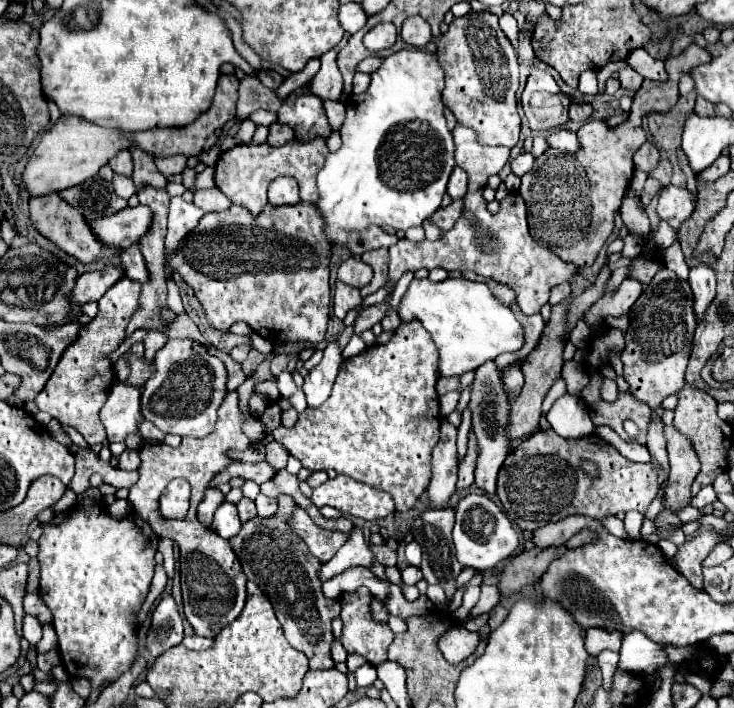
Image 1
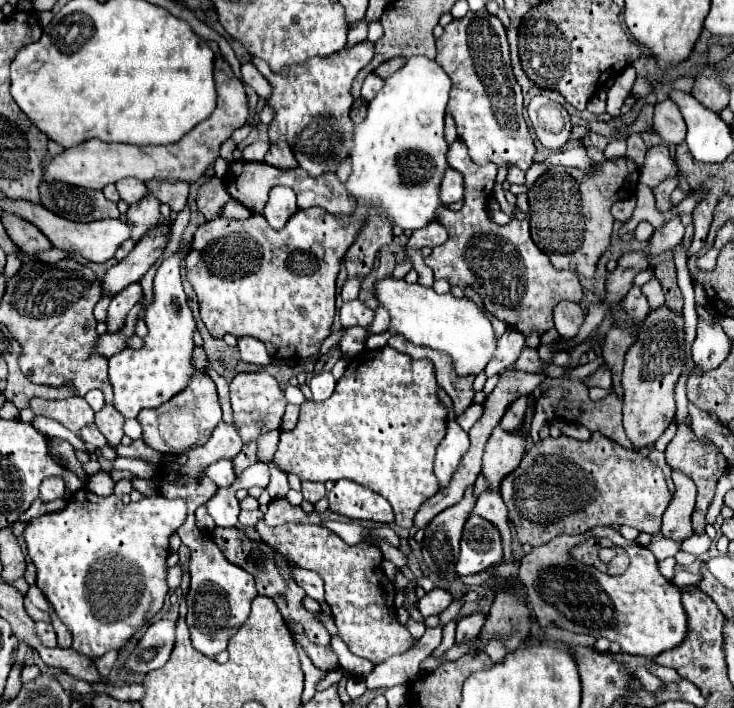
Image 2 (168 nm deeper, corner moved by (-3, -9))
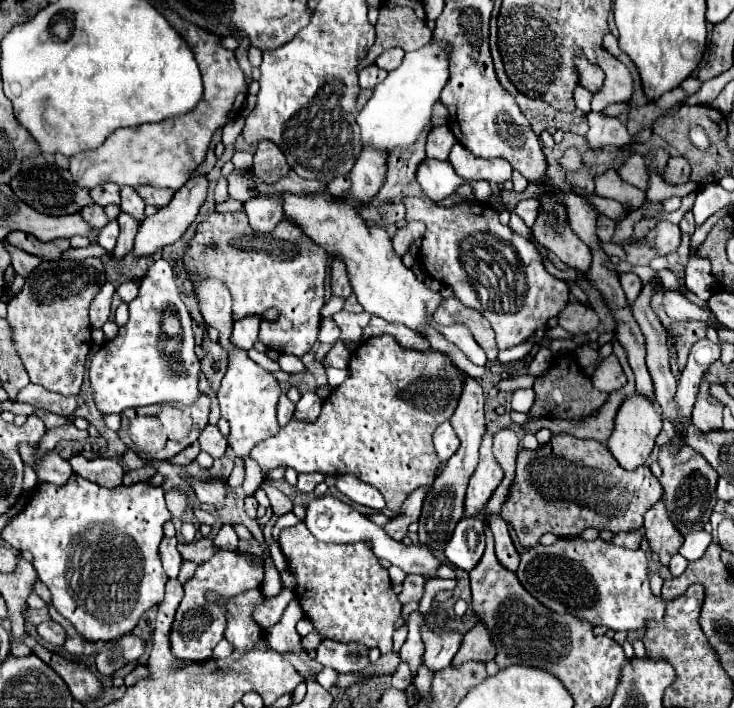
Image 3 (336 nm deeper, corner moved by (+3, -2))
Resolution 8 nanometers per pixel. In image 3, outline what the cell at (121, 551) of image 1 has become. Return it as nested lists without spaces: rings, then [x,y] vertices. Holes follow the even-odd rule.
[[[72,475],[62,487],[38,483],[30,493],[26,507],[4,527],[2,537],[14,549],[30,551],[34,555],[34,569],[40,581],[50,589],[56,611],[74,625],[84,641],[96,643],[112,641],[130,633],[152,605],[162,603],[168,575],[162,567],[158,547],[164,537],[162,527],[170,521],[170,517],[162,487],[136,483],[130,487],[120,485],[108,489],[84,477]]]

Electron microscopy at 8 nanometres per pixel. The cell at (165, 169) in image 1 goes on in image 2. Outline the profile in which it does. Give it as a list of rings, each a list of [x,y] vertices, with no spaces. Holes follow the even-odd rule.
[[[150,180],[146,184],[148,192],[158,198],[162,204],[168,204],[174,212],[180,212],[188,200],[188,184],[186,182],[164,182],[164,180]]]

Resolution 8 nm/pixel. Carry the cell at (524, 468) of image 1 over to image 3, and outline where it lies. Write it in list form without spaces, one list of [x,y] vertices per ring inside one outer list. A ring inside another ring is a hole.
[[[556,433],[552,439],[530,451],[522,449],[516,459],[516,477],[510,485],[510,495],[502,505],[502,517],[510,523],[518,535],[522,547],[534,547],[544,533],[552,533],[556,537],[576,537],[588,527],[596,529],[610,529],[618,531],[632,531],[642,529],[644,513],[662,497],[662,485],[652,475],[652,471],[642,465],[634,471],[626,471],[624,467],[616,465],[614,455],[606,449],[604,443],[594,439],[578,439],[568,433]]]

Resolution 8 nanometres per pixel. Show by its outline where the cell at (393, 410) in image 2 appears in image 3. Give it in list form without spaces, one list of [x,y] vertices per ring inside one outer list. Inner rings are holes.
[[[388,335],[372,337],[354,349],[348,371],[348,379],[340,387],[332,389],[332,393],[324,399],[316,421],[300,421],[292,417],[290,423],[284,425],[276,435],[256,445],[256,449],[250,451],[250,457],[264,471],[284,465],[296,469],[296,473],[322,473],[334,477],[350,473],[376,487],[386,499],[386,507],[398,515],[406,497],[422,485],[432,485],[438,475],[440,461],[436,461],[432,433],[440,423],[448,421],[452,409],[456,407],[456,397],[460,397],[462,371],[456,369],[448,355],[440,351],[410,351],[400,347]]]

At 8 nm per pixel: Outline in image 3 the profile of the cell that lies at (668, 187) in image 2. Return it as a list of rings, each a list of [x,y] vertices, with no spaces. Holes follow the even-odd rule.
[[[670,157],[668,165],[662,173],[662,179],[670,185],[682,185],[688,181],[688,175],[690,175],[688,161],[684,157]]]

